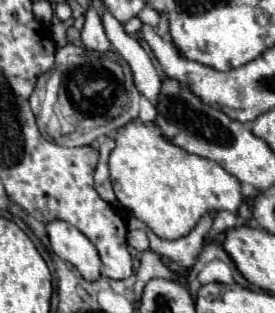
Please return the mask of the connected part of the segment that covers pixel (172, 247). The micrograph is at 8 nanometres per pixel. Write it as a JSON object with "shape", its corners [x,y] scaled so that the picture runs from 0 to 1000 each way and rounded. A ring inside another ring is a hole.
{"shape":[[[760,674],[760,687],[745,687],[716,725],[673,757],[673,764],[644,764],[644,770],[600,770],[578,764],[564,744],[542,744],[542,770],[549,770],[549,796],[578,815],[615,821],[622,834],[665,847],[673,859],[695,859],[716,840],[716,821],[738,796],[738,757],[753,751],[753,732],[775,712],[782,681]]]}

